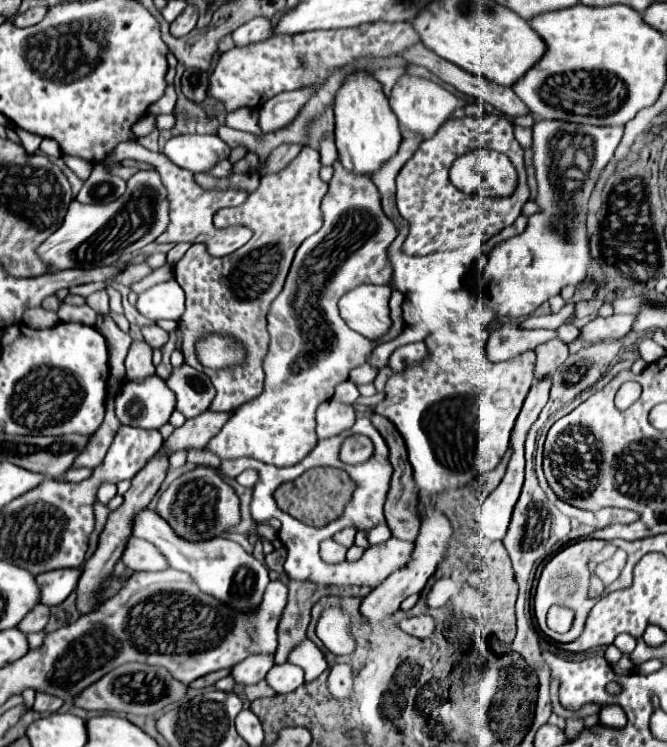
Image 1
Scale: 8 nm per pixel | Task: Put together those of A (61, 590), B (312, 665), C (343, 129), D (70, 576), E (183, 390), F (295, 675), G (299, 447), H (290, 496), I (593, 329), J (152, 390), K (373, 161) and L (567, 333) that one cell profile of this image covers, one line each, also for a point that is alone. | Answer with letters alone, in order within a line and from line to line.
A D
B
C K
E
F
G
H
I
J
L

